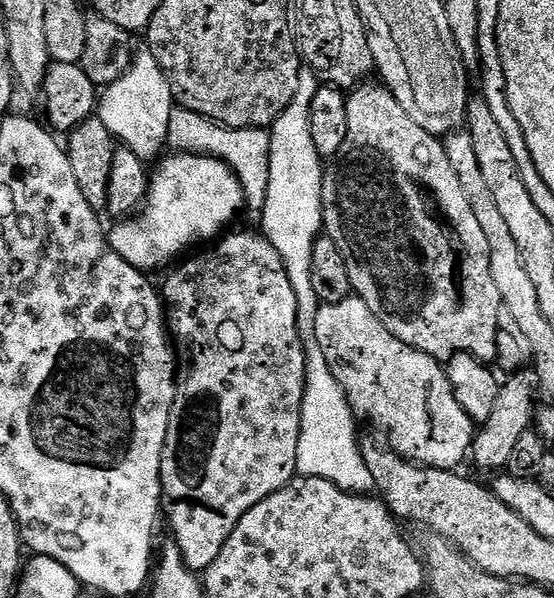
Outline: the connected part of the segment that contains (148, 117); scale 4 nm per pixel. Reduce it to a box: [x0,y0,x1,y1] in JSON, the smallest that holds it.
[96,46,176,162]

